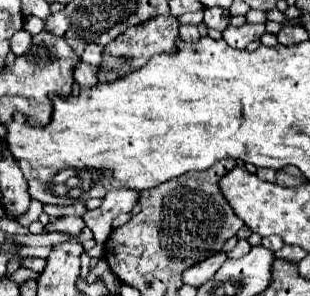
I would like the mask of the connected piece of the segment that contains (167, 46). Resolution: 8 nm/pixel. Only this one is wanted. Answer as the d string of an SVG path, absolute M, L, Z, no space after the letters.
M158 16L150 22L128 28L108 44L106 52L136 54L136 70L156 54L178 52L178 20L174 16Z

